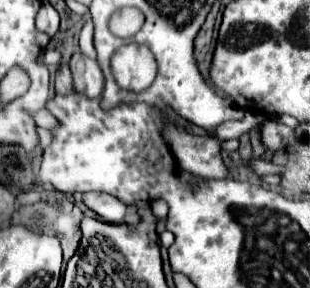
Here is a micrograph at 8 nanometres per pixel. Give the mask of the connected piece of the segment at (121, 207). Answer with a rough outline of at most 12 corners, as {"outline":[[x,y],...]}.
{"outline":[[99,191],[83,193],[87,209],[107,223],[121,223],[125,203]]}

